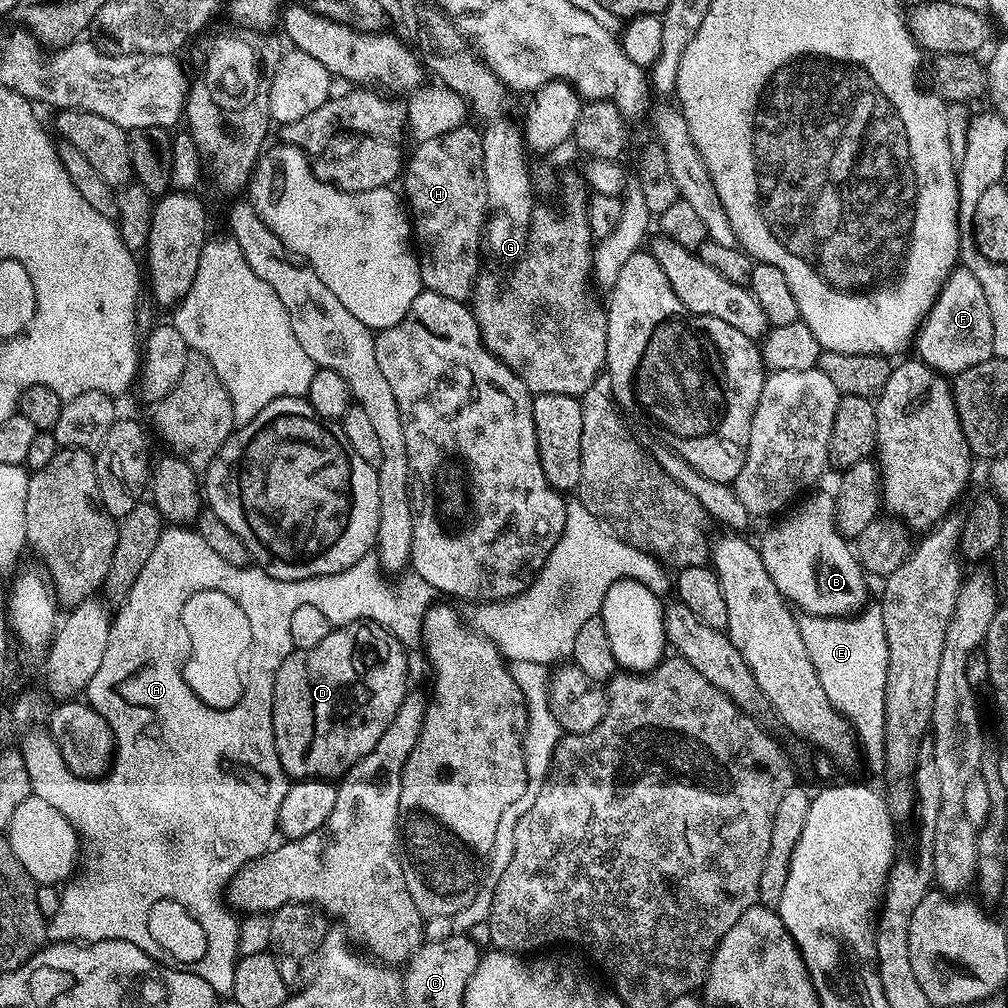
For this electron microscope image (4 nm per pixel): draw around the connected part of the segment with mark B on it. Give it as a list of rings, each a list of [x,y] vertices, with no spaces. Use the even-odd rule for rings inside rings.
[[[808,512],[808,516],[800,516],[800,520],[784,524],[780,532],[769,527],[765,536],[764,542],[758,546],[762,562],[780,593],[797,609],[813,612],[816,616],[842,616],[853,613],[860,606],[866,572],[849,541],[840,535],[837,528],[828,528],[828,520],[824,520],[824,516],[812,516],[812,512]]]

